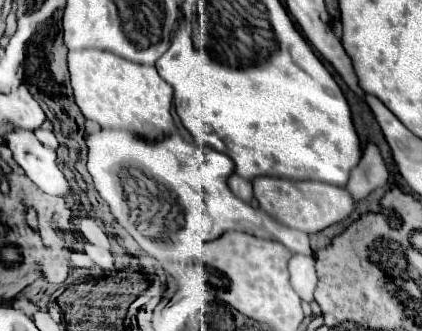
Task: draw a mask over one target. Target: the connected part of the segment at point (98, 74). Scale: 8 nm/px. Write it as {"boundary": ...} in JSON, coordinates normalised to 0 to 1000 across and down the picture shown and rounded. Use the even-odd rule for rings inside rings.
{"boundary":[[[175,151],[161,163],[161,205],[166,205],[166,248],[175,266],[180,314],[190,320],[194,344],[209,363],[232,369],[242,387],[284,387],[303,393],[341,423],[379,423],[398,405],[417,399],[412,356],[408,356],[408,260],[379,236],[365,199],[341,199],[322,187],[303,187],[265,157],[242,151]]]}

